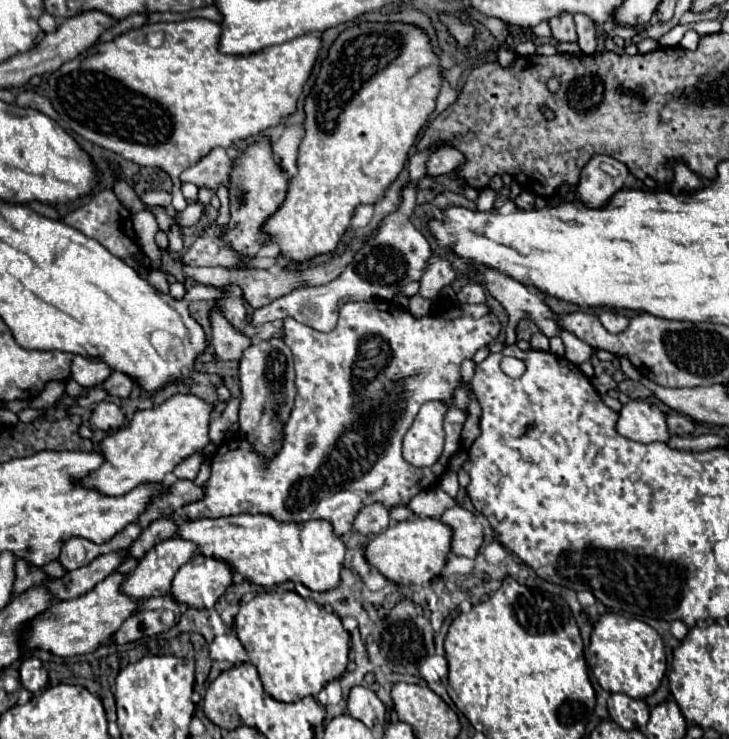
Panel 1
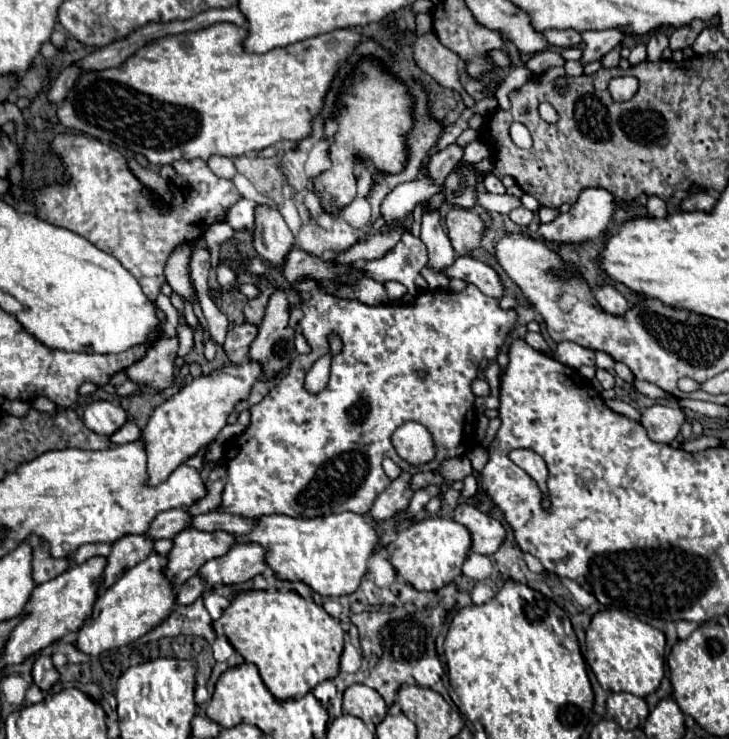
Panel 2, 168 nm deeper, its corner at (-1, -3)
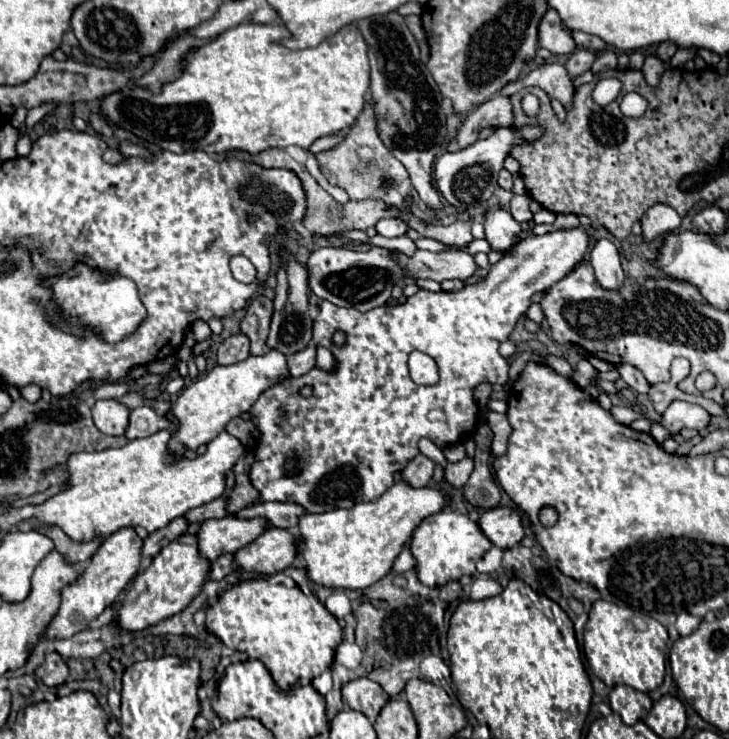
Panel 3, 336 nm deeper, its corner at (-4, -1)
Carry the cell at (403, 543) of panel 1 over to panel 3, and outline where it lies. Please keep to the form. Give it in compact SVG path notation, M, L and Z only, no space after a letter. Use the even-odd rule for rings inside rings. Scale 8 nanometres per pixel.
M452 509L428 515L418 525L410 541L410 551L416 557L418 579L428 587L440 587L448 581L458 581L462 575L474 575L476 561L480 561L490 547L492 543L482 533L480 525L472 521L466 513L458 513Z

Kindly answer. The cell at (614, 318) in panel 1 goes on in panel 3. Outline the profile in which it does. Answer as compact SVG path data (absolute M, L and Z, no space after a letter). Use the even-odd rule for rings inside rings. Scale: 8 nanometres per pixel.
M600 239L592 249L592 267L596 279L604 289L618 289L624 281L624 271L620 267L620 255L616 245L610 239Z

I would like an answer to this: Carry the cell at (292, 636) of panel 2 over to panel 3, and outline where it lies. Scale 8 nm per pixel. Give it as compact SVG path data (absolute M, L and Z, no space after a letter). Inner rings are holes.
M248 579L226 589L216 603L206 607L206 629L226 647L260 659L280 689L292 689L298 683L308 685L314 677L330 669L334 651L342 643L342 627L316 596L305 595L298 587L290 589L286 585L272 585L266 579Z

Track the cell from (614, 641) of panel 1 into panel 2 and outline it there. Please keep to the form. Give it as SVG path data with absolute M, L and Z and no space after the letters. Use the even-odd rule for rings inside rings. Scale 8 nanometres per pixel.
M601 611L586 630L585 660L603 689L647 697L657 691L665 673L665 635L651 625L633 619L621 611Z

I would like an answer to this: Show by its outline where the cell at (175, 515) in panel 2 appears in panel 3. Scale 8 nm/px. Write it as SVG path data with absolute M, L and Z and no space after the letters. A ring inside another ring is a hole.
M220 497L220 499L214 499L206 505L200 505L198 509L192 509L190 513L186 513L186 519L190 523L202 523L206 519L220 519L220 517L226 517L228 511L226 511L226 505L228 505L228 499L226 497Z

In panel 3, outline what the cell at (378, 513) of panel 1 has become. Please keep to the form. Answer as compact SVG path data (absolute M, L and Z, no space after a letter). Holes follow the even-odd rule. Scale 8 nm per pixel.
M418 455L414 457L414 461L410 461L410 465L406 465L406 469L402 471L402 477L406 481L410 481L412 485L418 485L418 487L426 487L432 479L432 473L434 473L434 461L428 459L426 455Z

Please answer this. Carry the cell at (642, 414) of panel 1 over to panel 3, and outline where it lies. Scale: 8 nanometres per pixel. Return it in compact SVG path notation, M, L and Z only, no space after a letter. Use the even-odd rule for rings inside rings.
M674 401L666 413L662 415L662 423L652 425L650 435L654 437L656 443L662 443L668 435L680 433L680 429L696 429L702 431L710 425L710 413L702 409L700 405L686 403L686 401Z

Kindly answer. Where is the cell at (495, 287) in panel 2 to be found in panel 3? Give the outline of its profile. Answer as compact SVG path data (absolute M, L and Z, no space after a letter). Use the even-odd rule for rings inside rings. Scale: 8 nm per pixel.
M324 247L310 255L308 275L310 275L310 291L314 291L320 299L326 299L338 307L352 307L356 311L370 311L380 305L386 305L390 299L392 287L400 285L402 279L468 279L476 273L476 263L472 255L462 249L450 249L440 253L416 251L414 255L404 255L402 251L390 251L382 247L370 247L368 251L350 251L342 247Z

